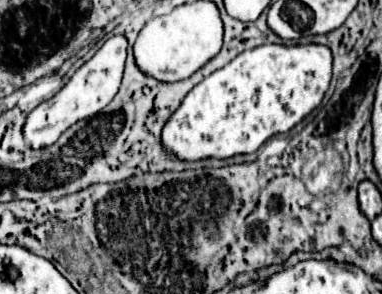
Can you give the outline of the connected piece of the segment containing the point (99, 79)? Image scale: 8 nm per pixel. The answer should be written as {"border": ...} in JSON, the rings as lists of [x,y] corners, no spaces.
{"border":[[[111,36],[95,52],[95,56],[89,62],[85,62],[53,98],[39,104],[27,116],[27,122],[23,128],[25,140],[33,148],[51,146],[69,126],[73,126],[75,122],[79,122],[83,118],[91,118],[97,112],[101,112],[113,100],[113,96],[119,92],[123,70],[125,70],[125,58],[127,58],[127,38],[125,36]]]}

